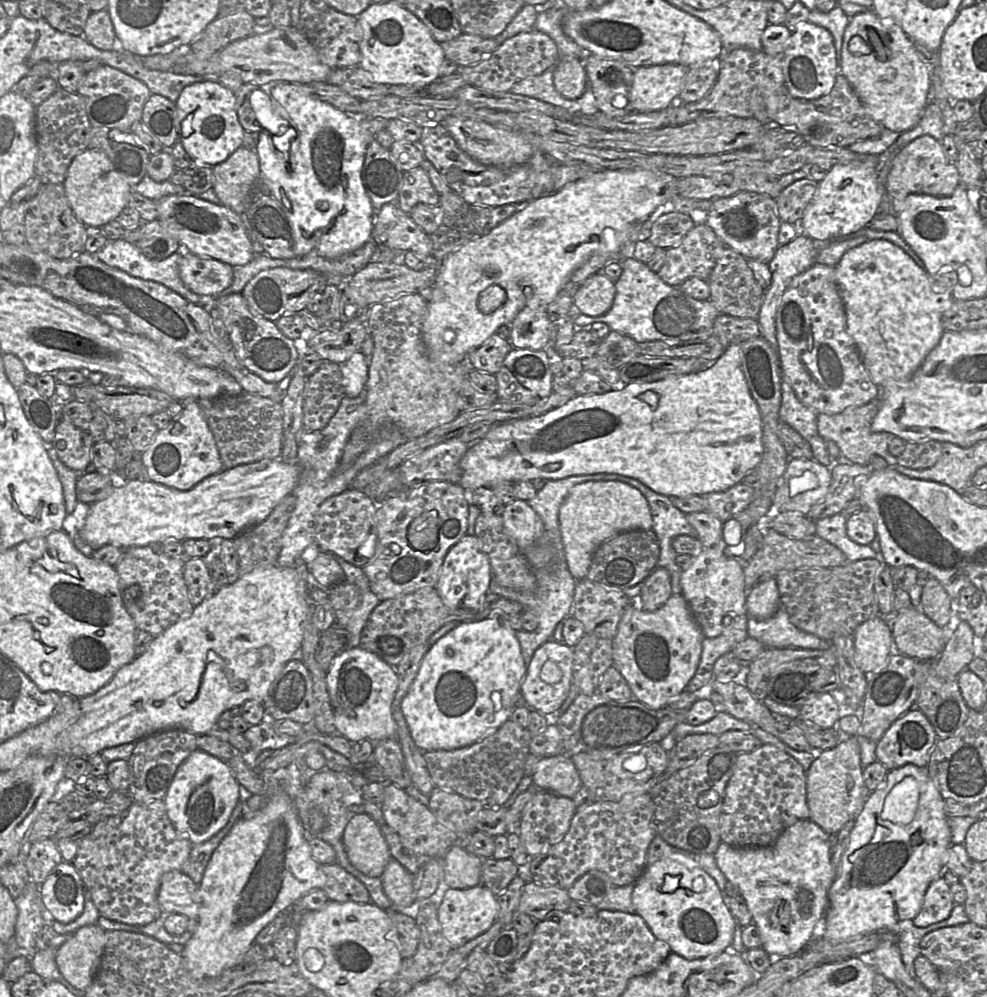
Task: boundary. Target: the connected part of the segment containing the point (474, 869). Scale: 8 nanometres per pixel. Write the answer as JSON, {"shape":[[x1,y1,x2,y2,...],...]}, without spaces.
{"shape":[[453,845,444,857,444,882,452,889,482,885,482,861,475,853]]}

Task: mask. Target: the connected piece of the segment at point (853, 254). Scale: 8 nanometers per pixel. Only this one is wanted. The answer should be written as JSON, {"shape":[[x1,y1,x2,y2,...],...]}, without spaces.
{"shape":[[884,239,868,240,845,252,838,264,835,266,835,276,846,313,847,332,854,340,861,356,861,360,871,380,877,386,881,387,887,380,908,379,920,367,927,355,938,345,943,333,945,332,941,319,943,313,954,300,951,289,950,291,945,290,942,293,934,292,929,283,929,274,927,271,924,271,917,266,913,259,899,246]]}

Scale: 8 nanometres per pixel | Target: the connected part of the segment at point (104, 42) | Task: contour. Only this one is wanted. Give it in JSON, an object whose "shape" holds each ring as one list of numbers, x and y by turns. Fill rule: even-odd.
{"shape":[[107,9,90,13,83,37,100,50,116,49,119,40]]}

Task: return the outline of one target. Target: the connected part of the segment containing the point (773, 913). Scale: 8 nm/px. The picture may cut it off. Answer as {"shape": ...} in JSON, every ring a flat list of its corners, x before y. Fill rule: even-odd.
{"shape":[[811,819,799,820,786,827,776,841,765,847,734,847,721,842,714,853,717,866,728,882,734,884,745,899,760,933,763,948,774,958,798,954,817,934,828,905,828,890,835,878,831,861,831,835]]}

